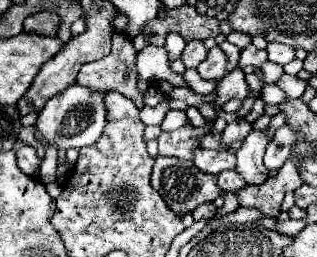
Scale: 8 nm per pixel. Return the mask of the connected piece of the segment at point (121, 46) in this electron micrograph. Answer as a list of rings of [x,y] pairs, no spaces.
[[[115,32],[111,54],[99,62],[89,62],[77,76],[79,86],[87,86],[93,92],[117,90],[143,108],[143,92],[137,86],[137,50],[127,34]]]

